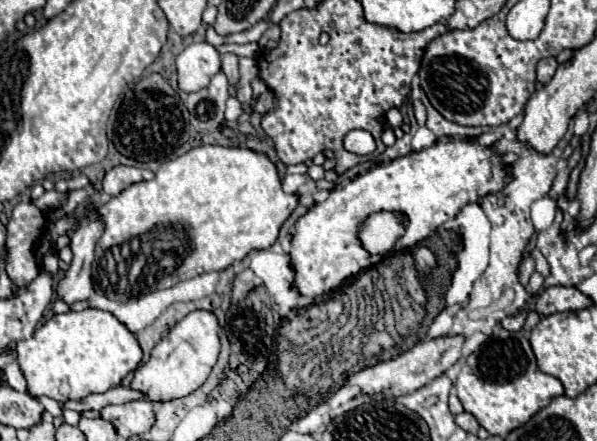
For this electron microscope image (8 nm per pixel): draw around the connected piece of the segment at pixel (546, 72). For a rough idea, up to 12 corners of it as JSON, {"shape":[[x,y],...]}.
{"shape":[[544,58],[536,66],[538,82],[550,82],[558,68],[556,58]]}

